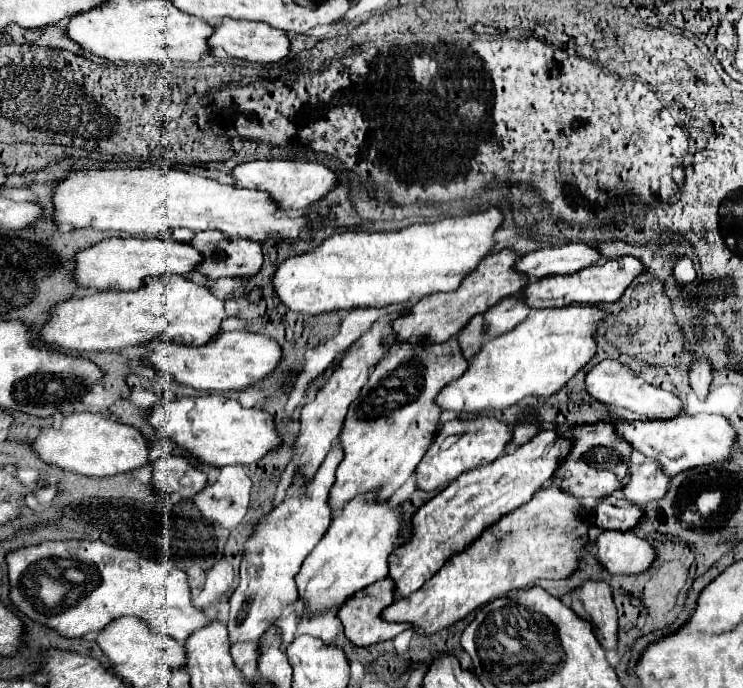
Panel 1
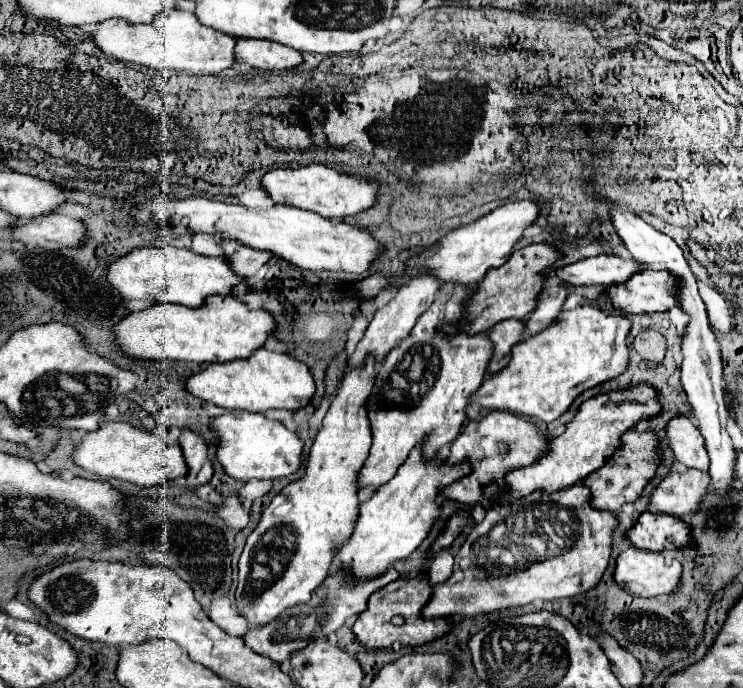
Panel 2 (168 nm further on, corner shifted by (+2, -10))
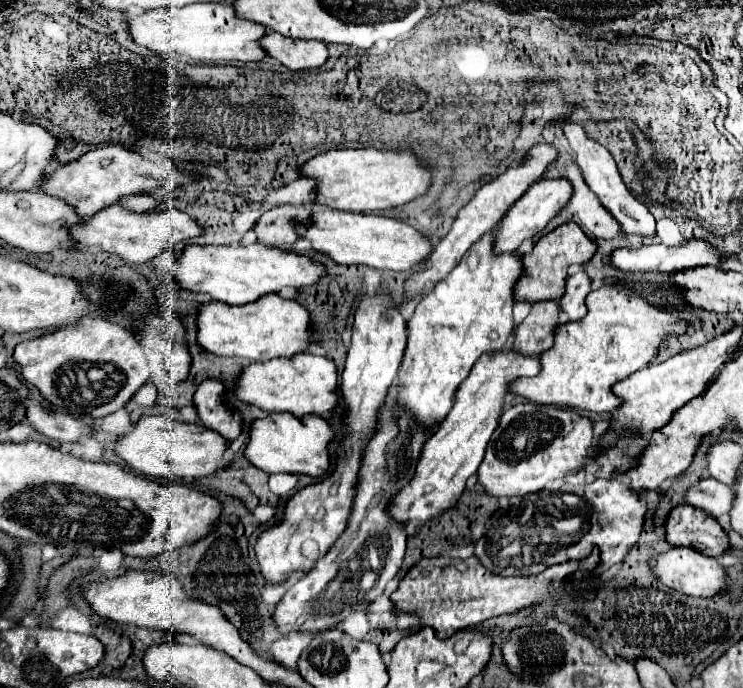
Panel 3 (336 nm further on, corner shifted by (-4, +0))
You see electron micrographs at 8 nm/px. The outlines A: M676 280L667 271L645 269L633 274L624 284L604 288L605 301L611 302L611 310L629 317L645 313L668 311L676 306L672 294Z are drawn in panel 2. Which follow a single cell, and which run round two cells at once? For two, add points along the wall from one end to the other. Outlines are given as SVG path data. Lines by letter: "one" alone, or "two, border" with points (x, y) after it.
A: one

